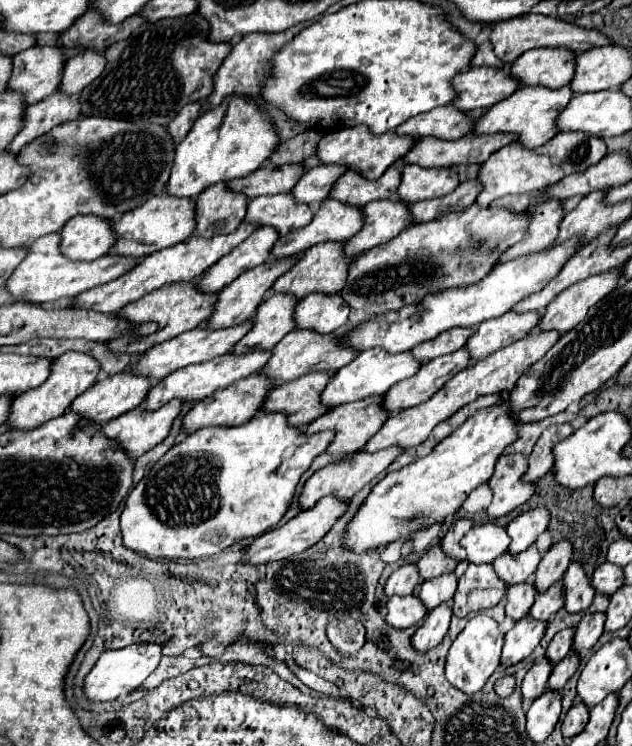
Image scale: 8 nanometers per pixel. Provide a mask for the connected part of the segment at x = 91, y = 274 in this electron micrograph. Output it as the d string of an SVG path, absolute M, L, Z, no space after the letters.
M47 234L29 246L27 258L19 264L19 268L15 268L15 272L7 280L7 288L15 300L27 300L27 302L41 304L41 302L59 300L65 296L77 296L85 290L91 290L93 286L101 286L101 284L107 284L109 280L123 276L125 272L133 270L139 264L139 258L119 256L119 254L107 254L91 262L73 262L61 254L59 238L61 238L59 234Z

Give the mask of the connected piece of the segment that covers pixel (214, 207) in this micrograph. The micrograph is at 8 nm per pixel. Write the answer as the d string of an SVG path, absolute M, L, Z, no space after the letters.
M227 182L213 184L197 196L197 228L195 234L211 238L215 234L231 234L247 214L249 198L231 192Z

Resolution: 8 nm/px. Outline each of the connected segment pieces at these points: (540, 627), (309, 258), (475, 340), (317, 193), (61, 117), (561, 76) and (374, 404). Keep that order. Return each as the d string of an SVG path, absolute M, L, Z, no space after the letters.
M525 616L515 622L515 626L505 634L505 644L503 644L503 656L501 664L513 666L527 658L535 646L541 642L545 634L547 622L533 620L531 616Z
M323 242L317 244L315 248L309 248L303 258L287 272L283 274L273 290L275 292L289 292L295 294L299 300L311 292L341 292L341 288L347 282L347 274L349 274L349 266L355 260L355 256L347 256L345 254L345 244L343 242Z
M507 312L499 318L485 320L479 324L475 336L467 342L473 358L487 358L491 352L513 344L527 336L541 320L539 312Z
M319 164L319 166L307 170L291 192L293 192L295 200L305 202L305 204L321 202L329 196L335 180L339 180L339 176L343 176L343 172L347 172L347 166Z
M55 92L47 96L45 100L33 104L25 112L25 126L15 136L15 140L9 144L7 152L19 152L25 144L33 142L35 138L47 134L51 128L77 120L81 116L81 104L79 104L79 94L65 94L65 92Z
M535 48L535 50L527 50L513 62L511 74L515 74L515 78L519 78L523 86L541 84L547 88L561 88L569 84L569 80L575 74L575 58L577 58L577 52L571 52L567 48Z
M369 396L365 400L359 402L351 402L351 404L339 404L339 408L333 408L331 412L323 414L319 420L311 422L307 426L307 434L315 434L321 430L335 430L335 440L331 442L331 446L327 448L329 454L339 452L343 456L357 452L359 448L363 448L367 444L367 440L377 434L381 430L381 426L385 424L385 420L389 418L389 412L383 408L383 400L385 396Z

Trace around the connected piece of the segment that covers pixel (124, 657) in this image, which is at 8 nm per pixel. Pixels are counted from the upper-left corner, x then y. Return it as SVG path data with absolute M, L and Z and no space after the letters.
M131 644L119 650L107 650L85 678L85 694L93 700L117 700L137 690L161 660L161 644Z

